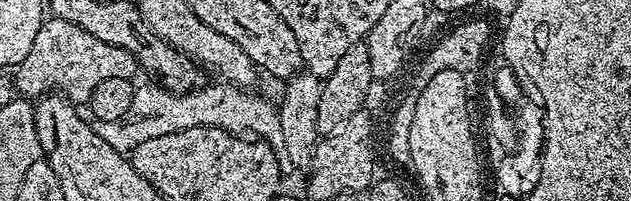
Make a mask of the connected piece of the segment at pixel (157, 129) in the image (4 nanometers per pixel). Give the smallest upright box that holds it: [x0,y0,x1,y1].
[92,83,291,171]

